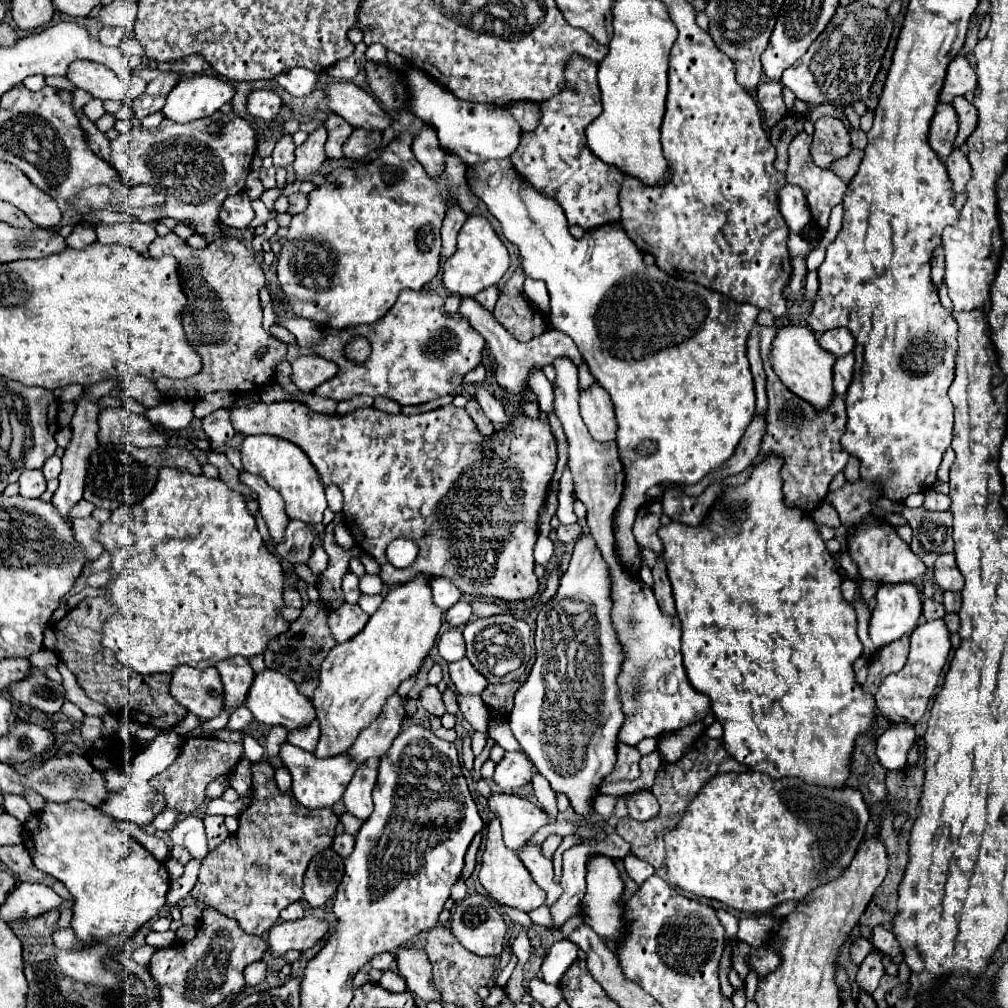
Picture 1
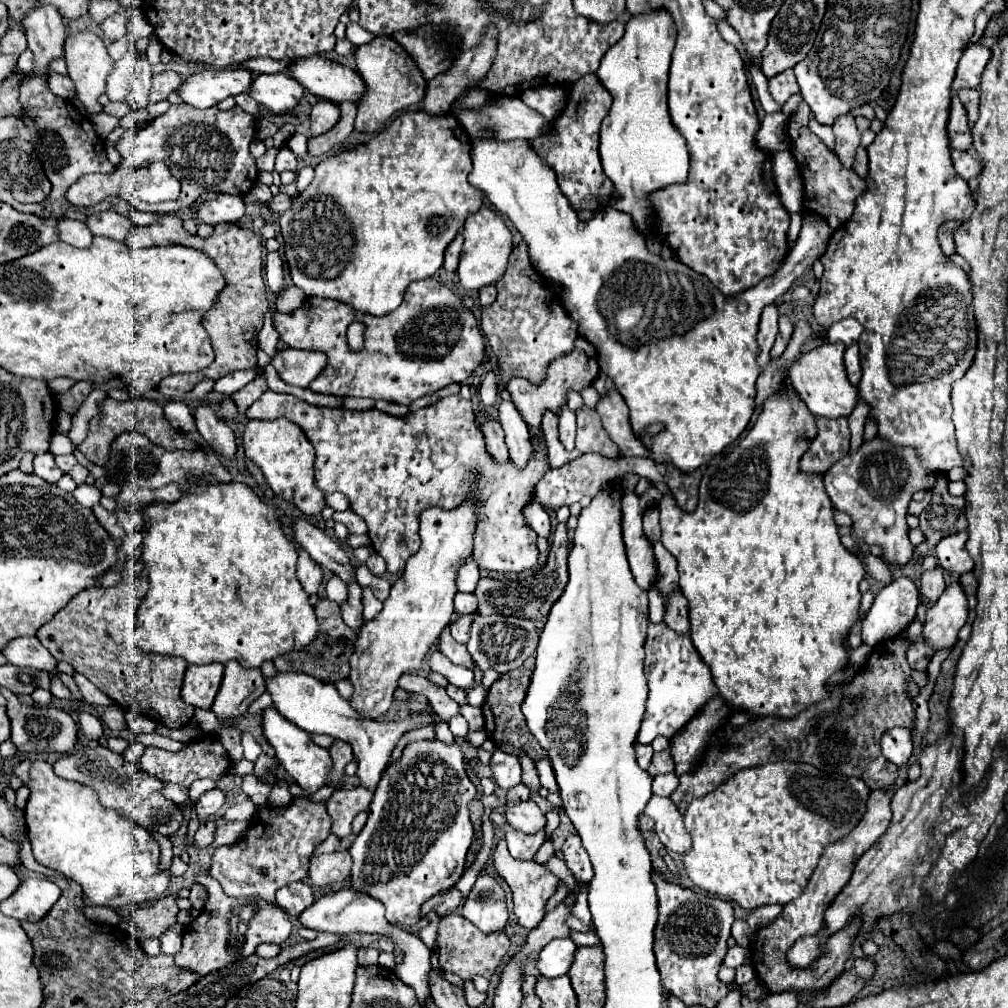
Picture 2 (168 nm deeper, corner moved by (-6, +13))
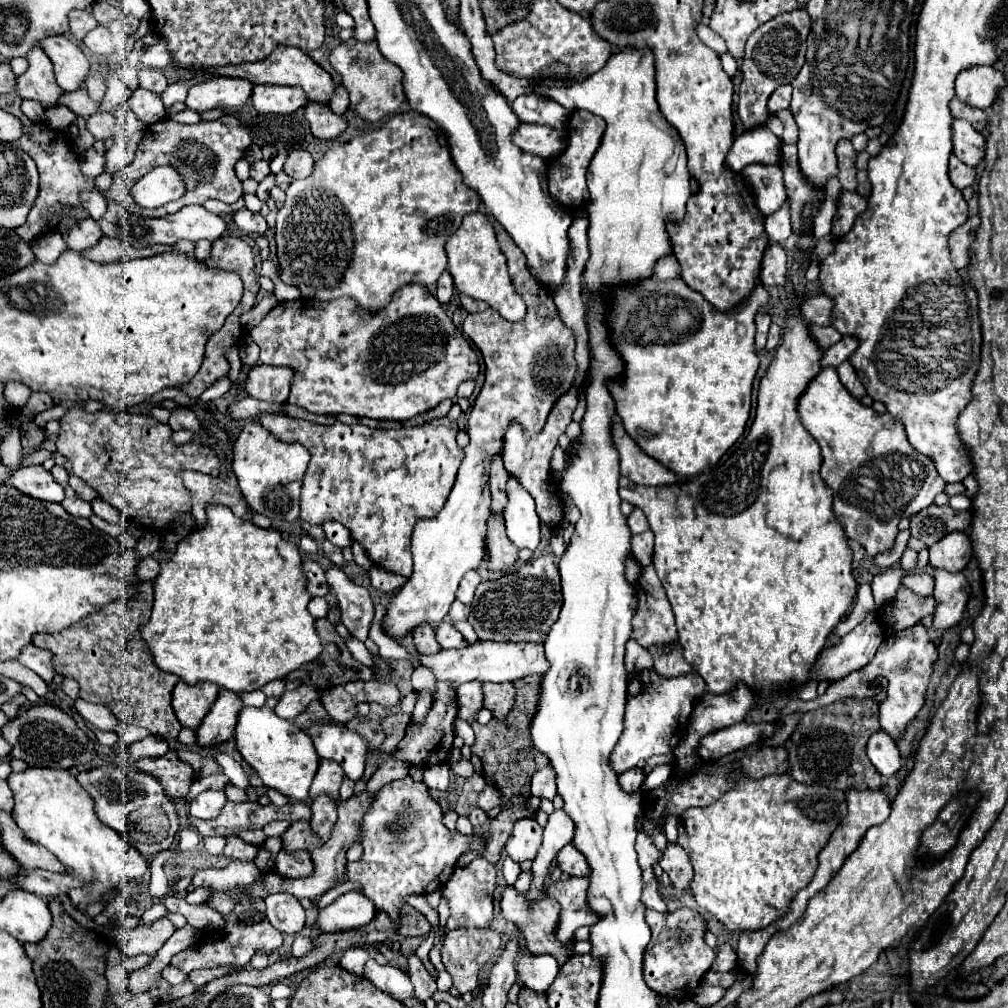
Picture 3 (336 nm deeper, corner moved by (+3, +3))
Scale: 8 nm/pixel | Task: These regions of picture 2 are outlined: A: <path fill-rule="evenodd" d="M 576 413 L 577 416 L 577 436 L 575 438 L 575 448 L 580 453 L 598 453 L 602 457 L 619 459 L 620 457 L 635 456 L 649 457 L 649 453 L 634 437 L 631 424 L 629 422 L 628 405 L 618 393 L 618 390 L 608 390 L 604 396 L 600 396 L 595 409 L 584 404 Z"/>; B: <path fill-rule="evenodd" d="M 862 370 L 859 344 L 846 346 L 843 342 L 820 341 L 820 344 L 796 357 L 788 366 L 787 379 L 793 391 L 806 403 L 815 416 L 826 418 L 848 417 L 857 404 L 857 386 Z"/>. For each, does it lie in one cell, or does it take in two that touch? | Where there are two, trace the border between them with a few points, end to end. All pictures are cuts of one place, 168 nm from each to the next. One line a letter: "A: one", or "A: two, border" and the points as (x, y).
A: two, border (595, 409), (600, 418), (602, 429), (618, 446), (621, 456)
B: two, border (847, 347), (842, 355), (843, 366), (847, 379), (856, 387)

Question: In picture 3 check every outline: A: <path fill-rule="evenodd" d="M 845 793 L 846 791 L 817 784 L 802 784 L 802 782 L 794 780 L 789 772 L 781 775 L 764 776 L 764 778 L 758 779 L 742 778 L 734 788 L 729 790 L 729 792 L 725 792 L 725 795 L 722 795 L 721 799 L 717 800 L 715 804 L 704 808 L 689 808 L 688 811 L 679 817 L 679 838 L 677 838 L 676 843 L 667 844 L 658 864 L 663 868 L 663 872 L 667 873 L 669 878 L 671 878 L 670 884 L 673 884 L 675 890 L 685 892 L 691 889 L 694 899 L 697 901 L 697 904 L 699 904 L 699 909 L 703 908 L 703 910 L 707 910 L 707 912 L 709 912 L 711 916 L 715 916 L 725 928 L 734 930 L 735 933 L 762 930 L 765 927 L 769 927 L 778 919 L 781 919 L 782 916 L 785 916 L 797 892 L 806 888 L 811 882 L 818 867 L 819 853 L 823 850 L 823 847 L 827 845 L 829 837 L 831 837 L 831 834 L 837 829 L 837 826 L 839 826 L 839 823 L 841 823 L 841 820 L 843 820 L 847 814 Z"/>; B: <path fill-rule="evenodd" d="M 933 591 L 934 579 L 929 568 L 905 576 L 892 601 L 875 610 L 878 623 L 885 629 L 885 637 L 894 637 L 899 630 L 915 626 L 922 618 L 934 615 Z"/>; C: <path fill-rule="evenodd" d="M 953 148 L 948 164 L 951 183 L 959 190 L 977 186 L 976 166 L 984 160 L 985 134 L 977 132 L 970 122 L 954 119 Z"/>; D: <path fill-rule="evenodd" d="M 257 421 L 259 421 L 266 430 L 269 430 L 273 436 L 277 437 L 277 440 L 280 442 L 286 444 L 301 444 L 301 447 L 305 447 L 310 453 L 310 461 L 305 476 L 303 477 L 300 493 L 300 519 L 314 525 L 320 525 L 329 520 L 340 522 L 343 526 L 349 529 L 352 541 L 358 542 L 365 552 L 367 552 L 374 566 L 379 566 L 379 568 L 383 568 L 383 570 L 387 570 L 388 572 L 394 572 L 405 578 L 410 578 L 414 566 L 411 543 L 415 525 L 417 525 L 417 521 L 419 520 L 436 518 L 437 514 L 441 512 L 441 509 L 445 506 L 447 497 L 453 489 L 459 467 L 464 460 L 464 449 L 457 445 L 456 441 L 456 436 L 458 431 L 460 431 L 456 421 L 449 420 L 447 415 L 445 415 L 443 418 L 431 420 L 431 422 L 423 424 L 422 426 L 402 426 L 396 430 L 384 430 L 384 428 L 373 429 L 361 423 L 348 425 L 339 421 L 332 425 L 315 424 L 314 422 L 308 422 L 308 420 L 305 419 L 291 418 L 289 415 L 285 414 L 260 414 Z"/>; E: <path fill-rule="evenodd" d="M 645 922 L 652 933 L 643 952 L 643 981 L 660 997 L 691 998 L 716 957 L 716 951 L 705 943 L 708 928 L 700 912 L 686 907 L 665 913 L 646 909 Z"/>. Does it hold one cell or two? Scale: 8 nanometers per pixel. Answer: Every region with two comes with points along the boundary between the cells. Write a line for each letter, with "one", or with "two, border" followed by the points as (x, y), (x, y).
A: two, border (676, 842), (687, 854), (693, 870), (690, 888)
B: two, border (902, 584), (919, 595), (931, 596)
C: two, border (952, 153), (964, 163), (974, 167)
D: one
E: one

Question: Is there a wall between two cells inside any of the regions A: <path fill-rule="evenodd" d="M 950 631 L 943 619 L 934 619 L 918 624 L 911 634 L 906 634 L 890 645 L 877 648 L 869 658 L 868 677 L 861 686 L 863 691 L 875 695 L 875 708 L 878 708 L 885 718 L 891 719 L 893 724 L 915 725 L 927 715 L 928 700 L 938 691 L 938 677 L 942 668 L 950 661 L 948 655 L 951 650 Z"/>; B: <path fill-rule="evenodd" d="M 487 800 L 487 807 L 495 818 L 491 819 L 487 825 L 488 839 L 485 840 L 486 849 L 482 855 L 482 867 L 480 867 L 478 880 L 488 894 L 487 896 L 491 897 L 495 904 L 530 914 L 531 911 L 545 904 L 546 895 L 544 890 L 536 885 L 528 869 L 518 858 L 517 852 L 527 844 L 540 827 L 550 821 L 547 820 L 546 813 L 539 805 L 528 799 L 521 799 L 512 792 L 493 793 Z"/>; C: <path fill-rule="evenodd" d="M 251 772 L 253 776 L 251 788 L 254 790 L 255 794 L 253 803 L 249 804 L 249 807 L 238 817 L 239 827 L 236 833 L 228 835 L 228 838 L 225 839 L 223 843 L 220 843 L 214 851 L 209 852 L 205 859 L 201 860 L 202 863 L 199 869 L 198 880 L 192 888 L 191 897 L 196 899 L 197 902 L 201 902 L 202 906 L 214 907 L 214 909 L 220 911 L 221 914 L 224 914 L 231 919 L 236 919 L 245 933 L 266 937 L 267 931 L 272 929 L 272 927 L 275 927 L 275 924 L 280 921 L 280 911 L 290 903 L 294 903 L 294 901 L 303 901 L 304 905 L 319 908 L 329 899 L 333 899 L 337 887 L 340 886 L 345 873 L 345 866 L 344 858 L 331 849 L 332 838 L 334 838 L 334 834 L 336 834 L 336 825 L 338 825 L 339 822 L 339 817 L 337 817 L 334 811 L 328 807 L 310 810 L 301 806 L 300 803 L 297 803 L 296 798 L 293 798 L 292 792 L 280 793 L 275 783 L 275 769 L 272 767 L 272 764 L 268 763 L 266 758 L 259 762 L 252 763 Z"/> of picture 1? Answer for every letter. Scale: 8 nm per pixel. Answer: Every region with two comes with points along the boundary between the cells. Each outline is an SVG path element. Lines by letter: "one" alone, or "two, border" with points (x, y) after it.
A: two, border (909, 634), (908, 656), (903, 666), (899, 670), (888, 674), (882, 680), (875, 694)
B: two, border (495, 818), (500, 823), (502, 840), (516, 852)
C: two, border (330, 848), (321, 850), (309, 861), (302, 877), (302, 900)

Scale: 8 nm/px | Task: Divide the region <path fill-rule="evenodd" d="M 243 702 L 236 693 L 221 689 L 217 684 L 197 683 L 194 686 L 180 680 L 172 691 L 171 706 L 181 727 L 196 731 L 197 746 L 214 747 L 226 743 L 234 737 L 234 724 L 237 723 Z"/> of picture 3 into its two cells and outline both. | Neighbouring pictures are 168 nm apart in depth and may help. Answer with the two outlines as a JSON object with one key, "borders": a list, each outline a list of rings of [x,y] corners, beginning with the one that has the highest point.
{"borders":[[[[180,680],[173,688],[171,706],[181,727],[196,731],[221,691],[217,684],[197,683],[191,686]]],[[[222,689],[211,711],[196,728],[197,746],[214,747],[232,740],[234,724],[237,723],[237,715],[243,704],[236,693]]]]}

